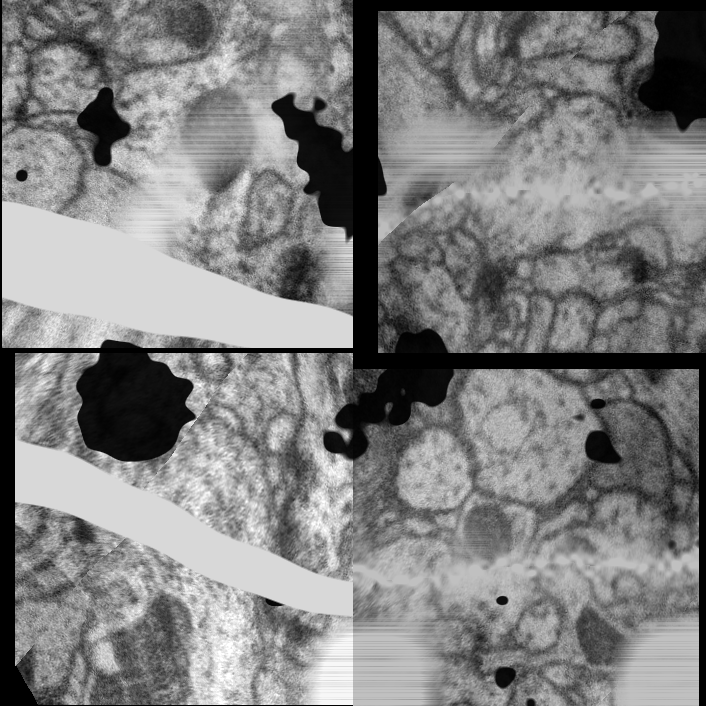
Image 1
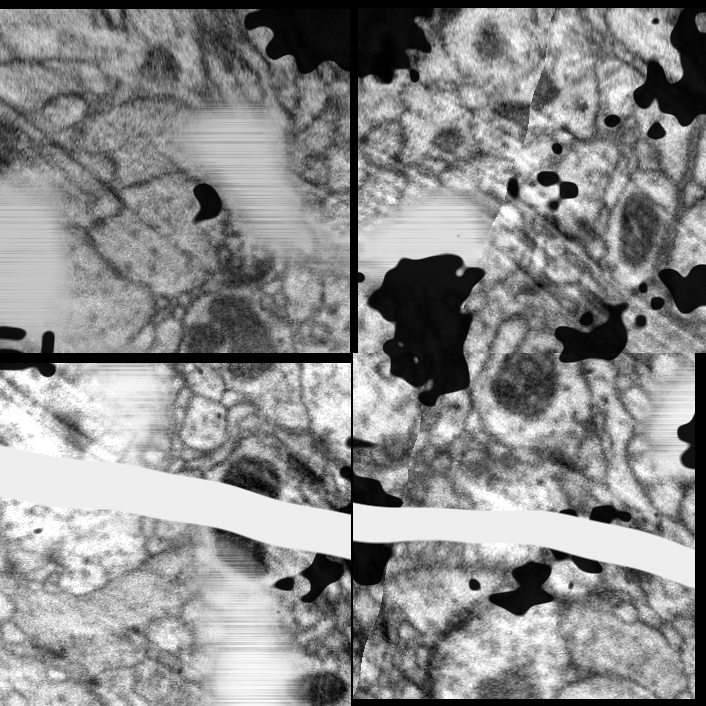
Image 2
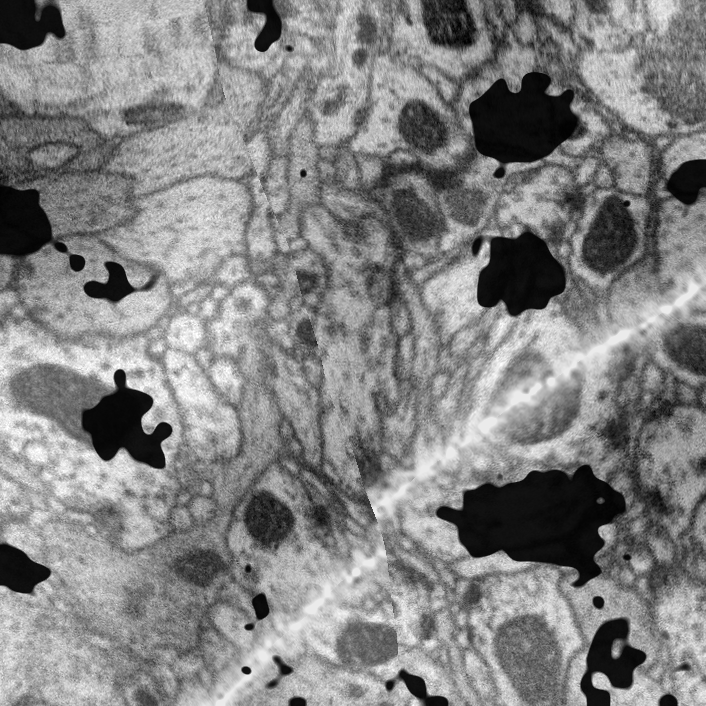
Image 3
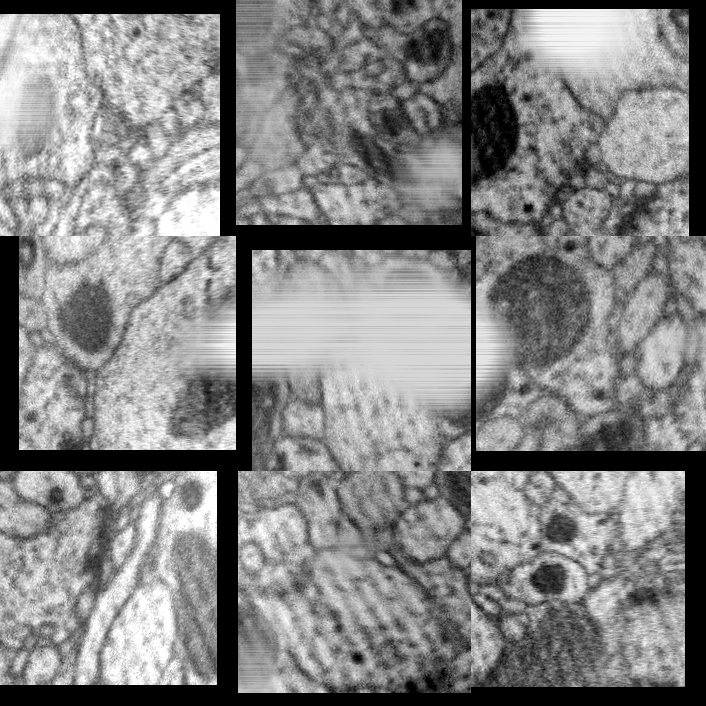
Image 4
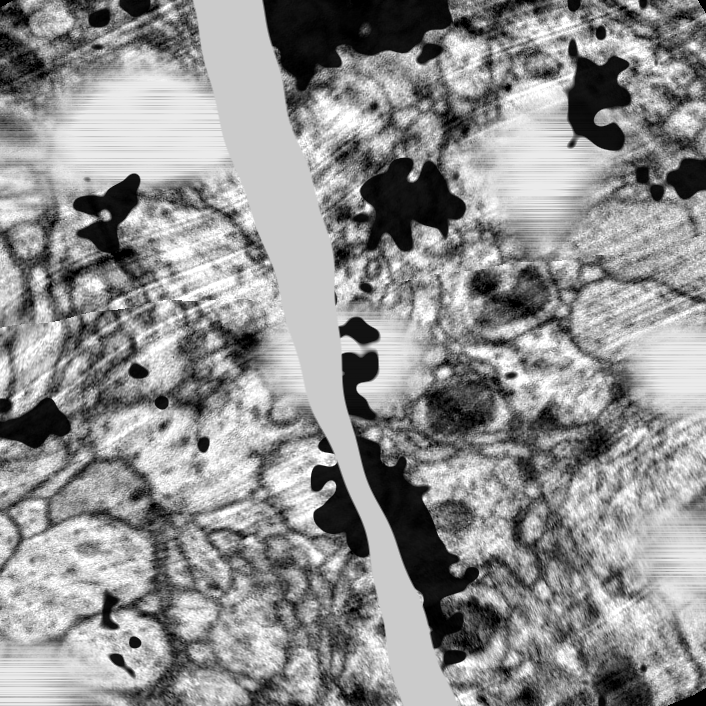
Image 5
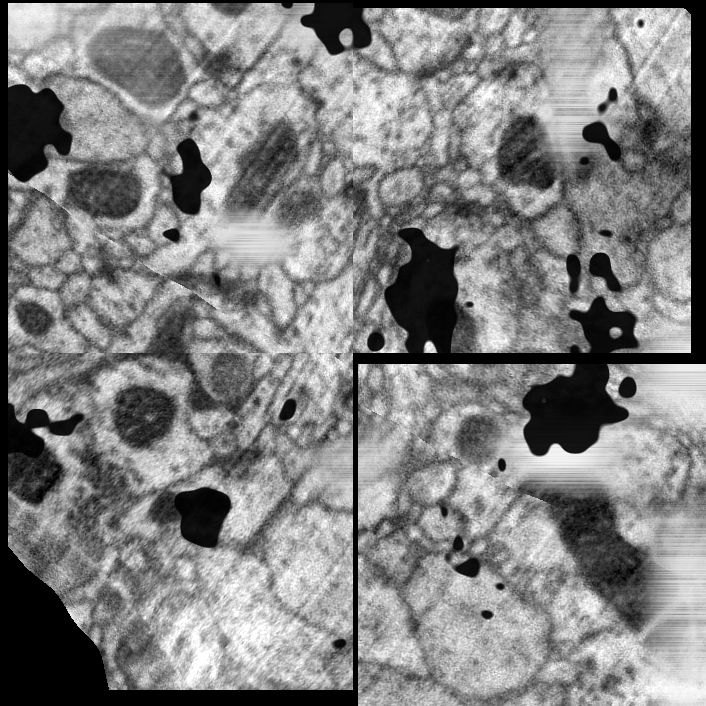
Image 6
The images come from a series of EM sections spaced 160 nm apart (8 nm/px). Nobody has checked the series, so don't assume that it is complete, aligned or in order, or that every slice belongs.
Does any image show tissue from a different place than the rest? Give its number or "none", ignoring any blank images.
none

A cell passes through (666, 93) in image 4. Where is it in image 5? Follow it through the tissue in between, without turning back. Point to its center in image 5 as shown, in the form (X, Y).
(631, 322)

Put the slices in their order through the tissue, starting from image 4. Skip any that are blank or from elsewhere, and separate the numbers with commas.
4, 1, 5, 2, 3, 6

